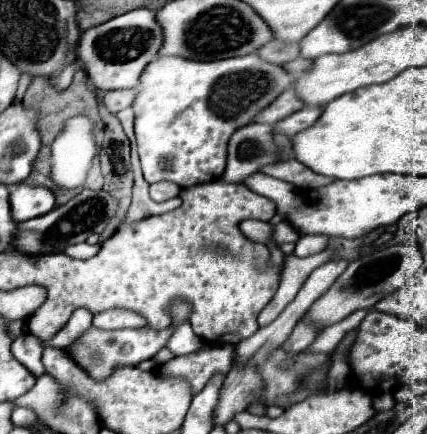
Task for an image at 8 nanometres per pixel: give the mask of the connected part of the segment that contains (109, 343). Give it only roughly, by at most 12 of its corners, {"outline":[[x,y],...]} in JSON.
{"outline":[[175,300],[165,330],[89,328],[69,346],[97,380],[165,348],[191,304]]}

